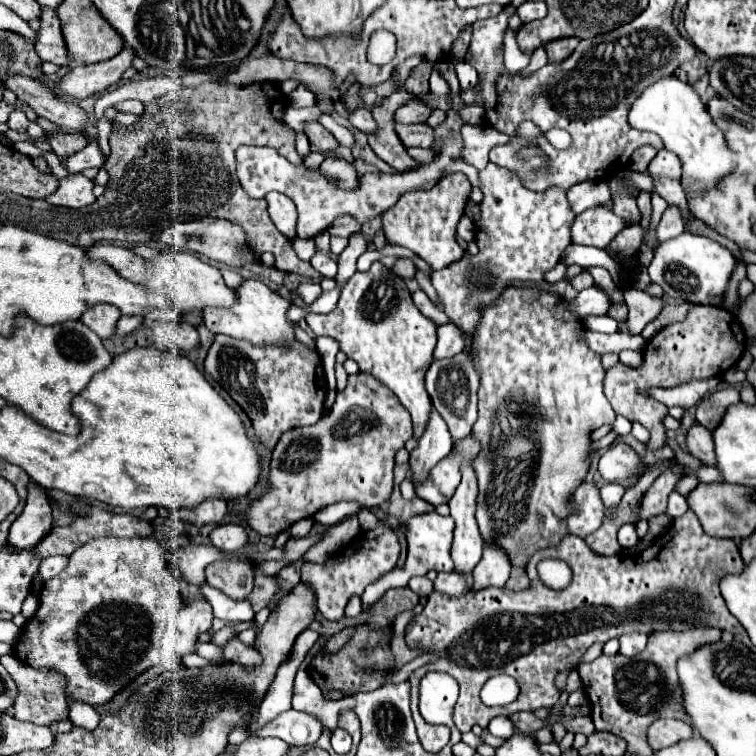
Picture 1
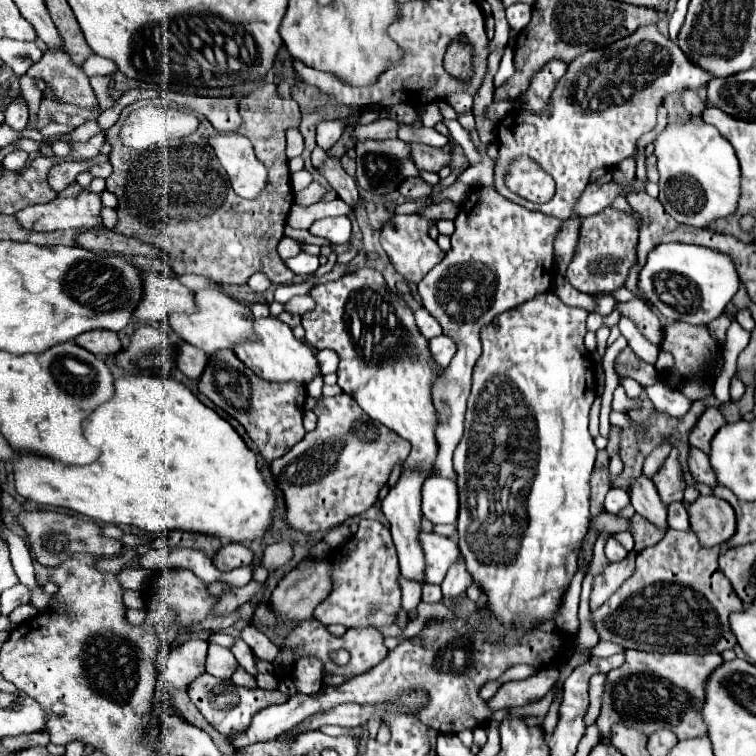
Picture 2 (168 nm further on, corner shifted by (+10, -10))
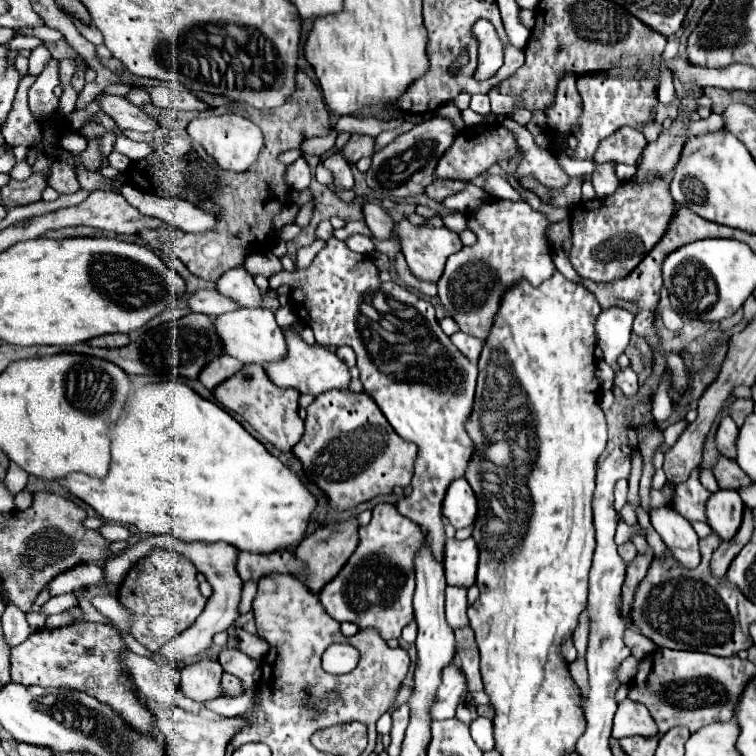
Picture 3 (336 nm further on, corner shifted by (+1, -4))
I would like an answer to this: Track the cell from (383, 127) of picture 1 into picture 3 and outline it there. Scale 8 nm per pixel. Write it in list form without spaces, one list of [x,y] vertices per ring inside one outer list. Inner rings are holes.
[[[436,178],[426,188],[426,194],[428,194],[428,198],[432,198],[436,202],[442,202],[446,196],[460,192],[462,188],[464,188],[464,182],[462,180],[442,180],[442,178]]]

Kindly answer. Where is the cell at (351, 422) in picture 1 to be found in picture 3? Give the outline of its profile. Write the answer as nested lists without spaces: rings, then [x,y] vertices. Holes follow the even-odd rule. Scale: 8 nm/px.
[[[328,390],[308,406],[306,432],[292,452],[302,462],[304,474],[324,492],[328,506],[346,512],[360,502],[390,494],[394,486],[408,486],[418,448],[390,428],[374,400],[364,392]]]

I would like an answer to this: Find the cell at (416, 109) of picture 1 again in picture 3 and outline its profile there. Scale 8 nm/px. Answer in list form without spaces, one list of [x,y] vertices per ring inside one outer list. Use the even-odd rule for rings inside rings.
[[[352,134],[346,148],[342,150],[342,154],[346,156],[348,162],[358,162],[362,156],[372,156],[374,154],[374,146],[376,146],[376,138],[368,136],[368,134]]]

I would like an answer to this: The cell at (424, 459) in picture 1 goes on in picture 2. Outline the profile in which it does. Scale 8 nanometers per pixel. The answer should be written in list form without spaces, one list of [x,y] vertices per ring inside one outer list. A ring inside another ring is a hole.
[[[405,470],[401,474],[397,486],[391,488],[391,492],[387,494],[387,498],[381,504],[381,510],[383,510],[383,514],[385,514],[385,518],[389,520],[389,526],[391,526],[401,576],[407,578],[407,580],[415,580],[419,584],[425,584],[425,556],[423,556],[421,542],[419,542],[421,520],[423,520],[423,514],[421,514],[421,486],[423,486],[423,480],[425,480],[423,472]]]

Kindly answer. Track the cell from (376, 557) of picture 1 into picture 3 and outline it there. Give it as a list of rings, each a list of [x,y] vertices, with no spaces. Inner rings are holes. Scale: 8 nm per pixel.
[[[378,504],[368,526],[358,530],[360,544],[340,574],[320,592],[326,612],[338,622],[354,622],[358,628],[374,626],[388,638],[400,638],[402,628],[414,618],[414,548],[422,540],[422,528],[400,516],[392,504]]]

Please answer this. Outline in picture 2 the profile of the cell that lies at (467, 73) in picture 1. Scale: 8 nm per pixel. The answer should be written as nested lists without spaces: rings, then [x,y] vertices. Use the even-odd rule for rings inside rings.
[[[459,92],[459,94],[447,96],[447,104],[453,106],[453,110],[455,110],[457,114],[465,114],[465,112],[471,112],[473,98],[469,98],[467,92]]]

